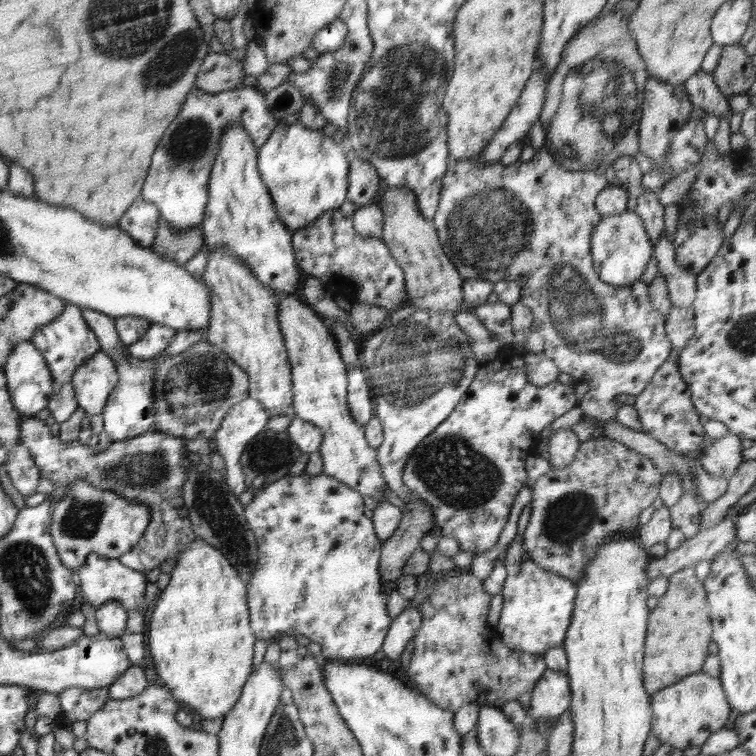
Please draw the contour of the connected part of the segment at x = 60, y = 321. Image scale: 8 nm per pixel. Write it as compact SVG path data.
M66 301L61 314L54 318L52 323L35 330L31 342L46 359L46 364L53 377L53 394L50 396L46 408L56 419L57 426L57 424L68 420L78 410L78 400L71 382L72 376L84 361L93 358L100 352L100 346L92 329L87 326L82 317L82 309L68 301Z

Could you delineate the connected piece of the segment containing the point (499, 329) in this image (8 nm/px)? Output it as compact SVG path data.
M498 300L495 303L486 302L471 311L490 333L505 340L513 337L510 305Z

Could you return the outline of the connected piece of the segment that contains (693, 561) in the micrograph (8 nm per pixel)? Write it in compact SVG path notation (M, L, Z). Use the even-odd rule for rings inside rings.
M738 515L724 517L717 525L700 529L698 534L686 539L676 550L668 551L662 558L652 558L646 566L650 580L672 576L678 570L695 567L702 560L712 560L716 554L736 541L736 520Z

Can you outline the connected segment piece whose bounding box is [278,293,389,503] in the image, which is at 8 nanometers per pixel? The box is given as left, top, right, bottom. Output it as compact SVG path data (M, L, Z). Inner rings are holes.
M279 293L278 304L279 326L291 366L292 413L303 421L311 421L313 426L316 426L318 430L322 430L322 441L318 452L322 456L323 472L328 476L337 478L340 482L357 490L363 496L374 496L380 503L388 502L386 490L388 490L389 486L384 481L384 477L382 477L377 450L368 445L364 427L350 417L350 409L347 403L347 366L342 361L338 343L332 337L331 329L319 318L313 309L304 305L301 298L297 296Z

